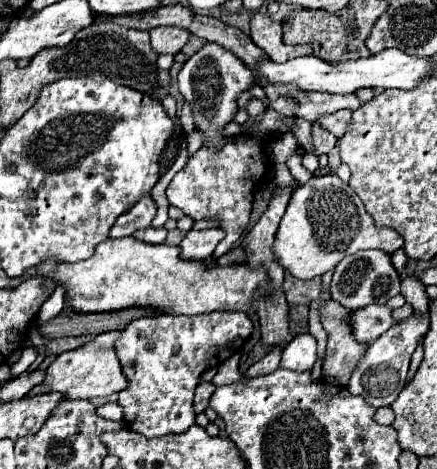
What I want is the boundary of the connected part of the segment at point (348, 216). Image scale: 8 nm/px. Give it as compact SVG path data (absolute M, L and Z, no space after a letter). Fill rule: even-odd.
M335 174L317 176L305 182L303 186L299 186L297 192L293 192L287 212L279 224L277 238L275 238L275 256L279 258L283 268L289 270L295 278L305 278L305 280L323 276L325 272L333 270L345 256L355 254L359 250L383 250L387 254L393 254L399 248L403 248L403 236L391 228L377 230L373 226L371 216L365 212L361 198L345 182L341 182Z

